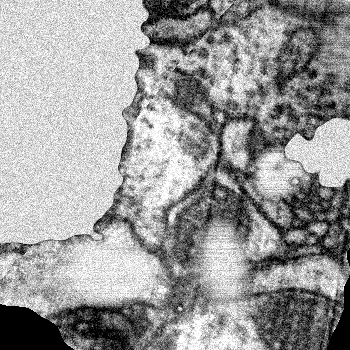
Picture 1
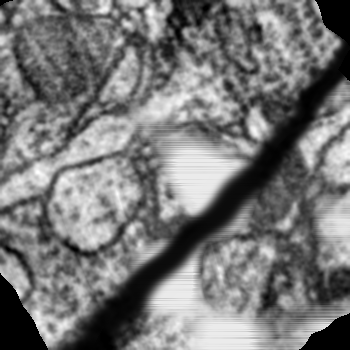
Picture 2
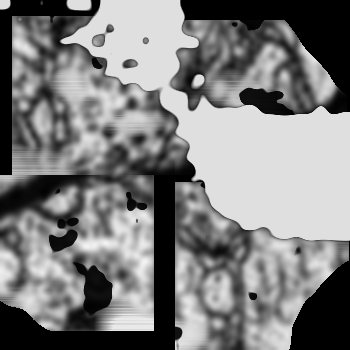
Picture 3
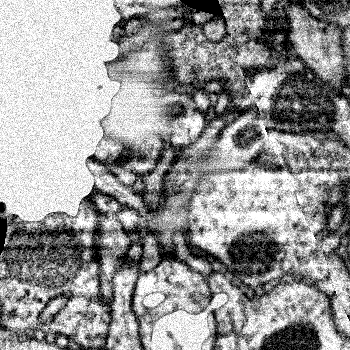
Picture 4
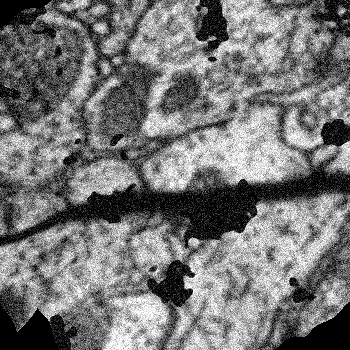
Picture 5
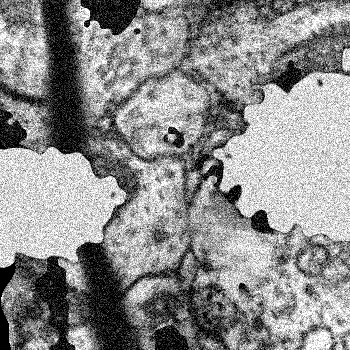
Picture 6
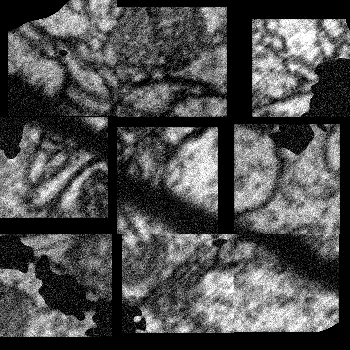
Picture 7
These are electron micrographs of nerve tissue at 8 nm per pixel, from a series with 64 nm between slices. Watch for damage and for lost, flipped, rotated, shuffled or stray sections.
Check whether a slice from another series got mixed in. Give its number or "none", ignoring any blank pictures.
none

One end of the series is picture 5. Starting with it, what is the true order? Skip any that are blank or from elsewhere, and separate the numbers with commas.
5, 6, 3, 1, 2, 7, 4

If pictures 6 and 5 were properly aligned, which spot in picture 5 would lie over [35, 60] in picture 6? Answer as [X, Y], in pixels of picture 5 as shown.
[122, 314]

